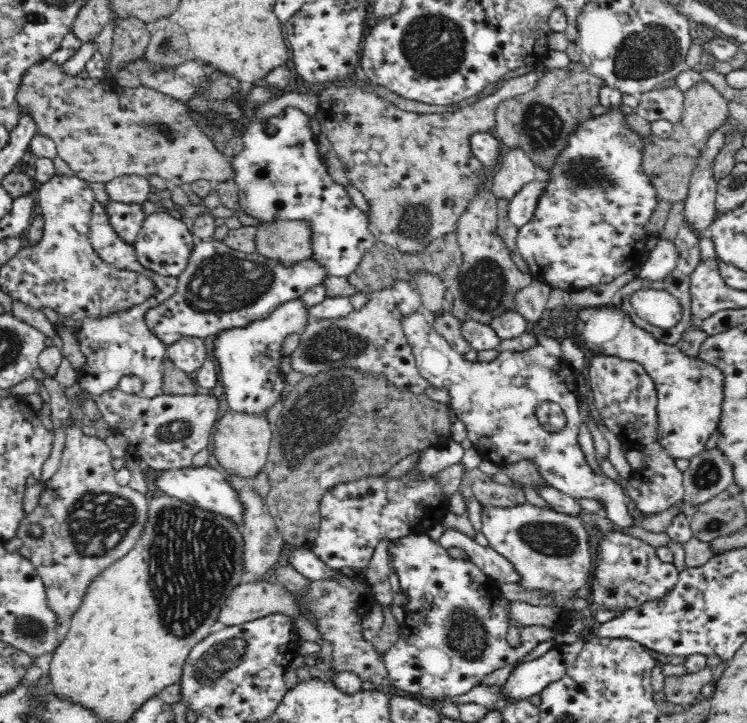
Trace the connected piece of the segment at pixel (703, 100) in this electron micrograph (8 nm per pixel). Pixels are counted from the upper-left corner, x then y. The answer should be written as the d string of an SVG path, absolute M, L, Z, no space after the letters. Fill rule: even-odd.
M706 80L699 81L693 88L684 92L685 100L683 102L683 113L680 120L673 124L673 134L669 139L662 140L656 136L643 137L644 154L642 154L642 166L644 172L650 177L652 184L657 192L657 205L654 212L650 215L648 222L645 224L645 230L648 234L656 234L664 228L668 218L668 211L673 204L684 201L689 193L689 180L692 176L692 170L696 168L698 158L701 158L702 152L705 150L706 142L710 138L710 134L720 128L726 120L728 120L728 101L722 97Z

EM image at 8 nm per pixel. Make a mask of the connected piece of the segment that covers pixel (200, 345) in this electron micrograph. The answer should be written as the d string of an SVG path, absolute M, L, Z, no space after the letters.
M185 336L167 346L166 356L184 372L194 372L208 358L203 339L195 336Z

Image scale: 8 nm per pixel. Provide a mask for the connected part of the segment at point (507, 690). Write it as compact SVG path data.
M582 640L574 642L574 644L559 643L539 658L518 663L505 684L501 686L501 694L507 700L511 700L511 702L528 700L530 696L539 694L548 684L553 683L555 680L560 680L566 674L567 668L574 664L574 661L581 652L583 643Z

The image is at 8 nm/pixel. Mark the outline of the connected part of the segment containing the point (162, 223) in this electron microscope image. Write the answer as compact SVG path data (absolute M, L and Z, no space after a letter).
M158 205L156 212L144 219L141 232L133 244L138 263L146 270L177 278L181 272L184 272L196 243L189 224L185 219L172 217L162 205Z

